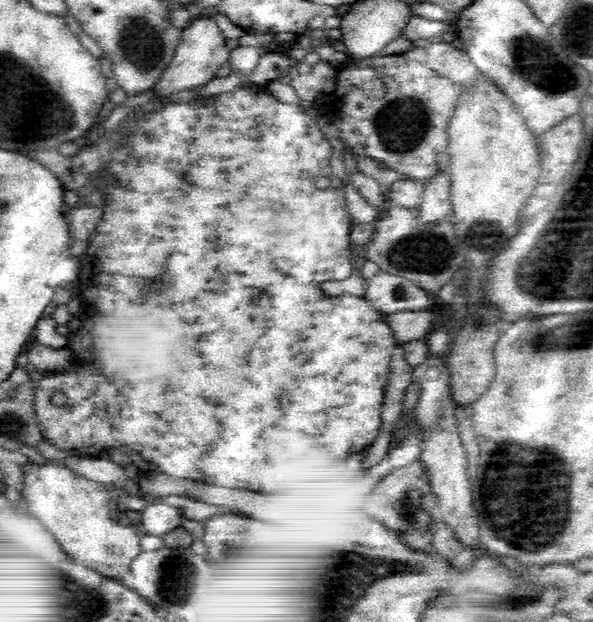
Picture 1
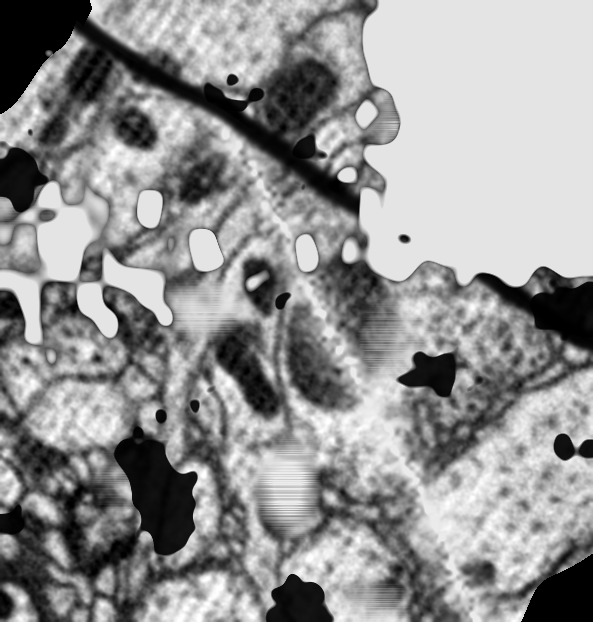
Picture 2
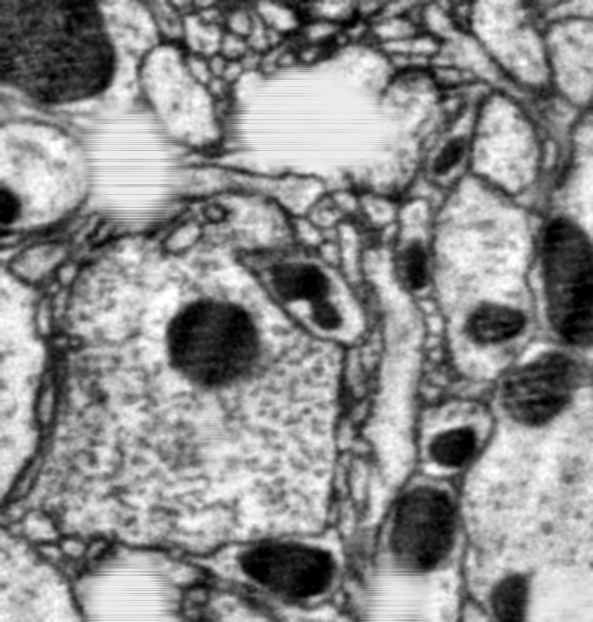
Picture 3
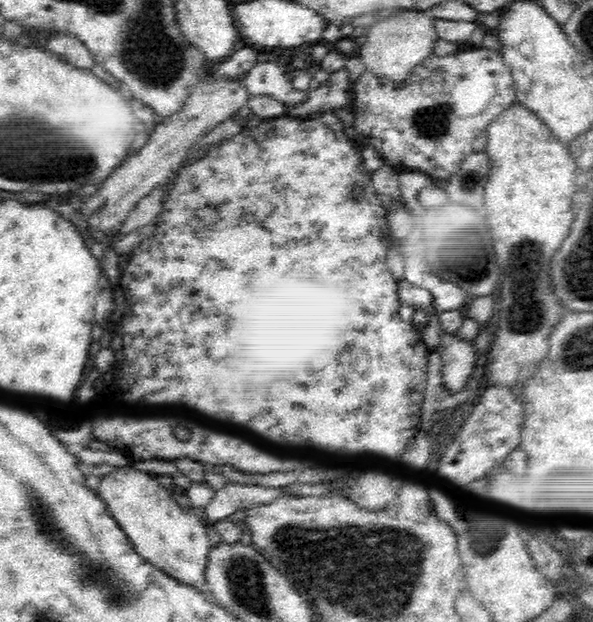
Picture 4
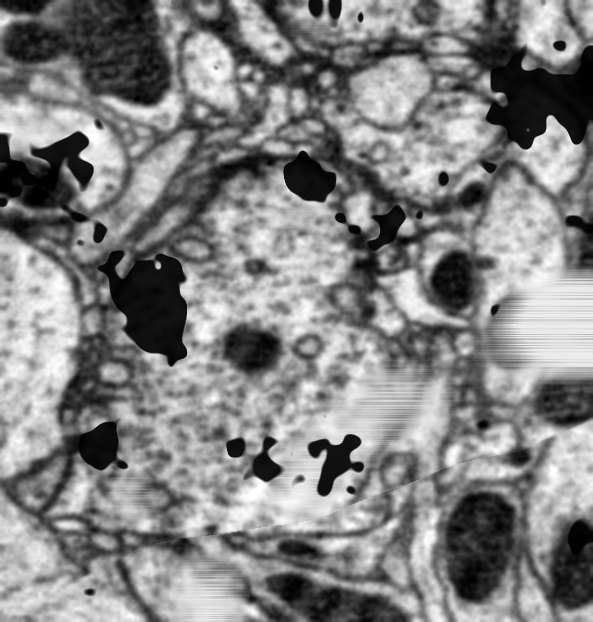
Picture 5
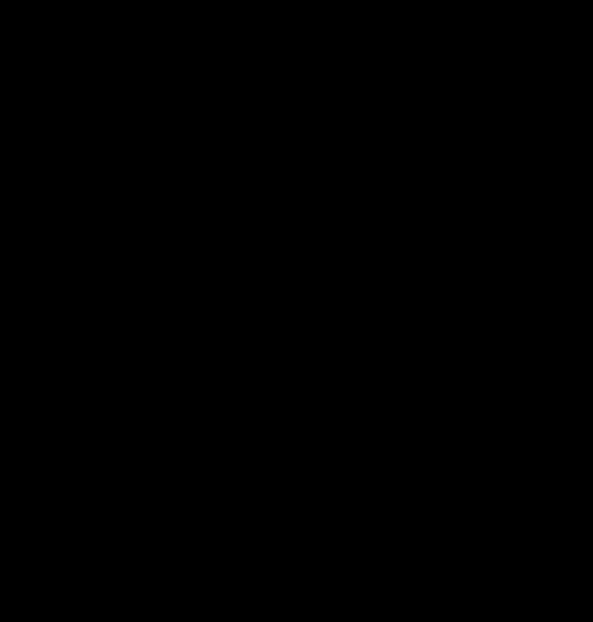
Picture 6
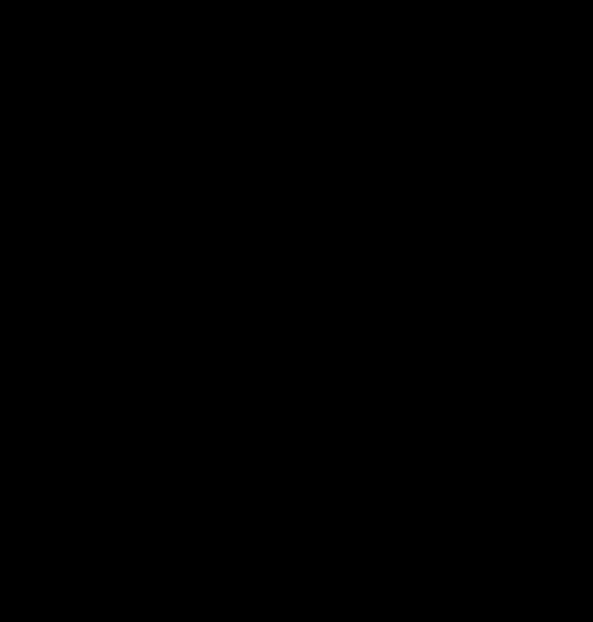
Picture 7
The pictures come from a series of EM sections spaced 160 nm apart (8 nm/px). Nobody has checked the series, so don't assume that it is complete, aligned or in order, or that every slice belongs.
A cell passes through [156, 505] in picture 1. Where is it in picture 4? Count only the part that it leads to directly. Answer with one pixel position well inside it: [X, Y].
[232, 498]

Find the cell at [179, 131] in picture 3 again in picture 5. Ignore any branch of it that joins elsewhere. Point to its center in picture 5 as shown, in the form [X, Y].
[208, 62]

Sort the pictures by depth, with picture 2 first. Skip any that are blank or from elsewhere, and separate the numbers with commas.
2, 3, 5, 4, 1

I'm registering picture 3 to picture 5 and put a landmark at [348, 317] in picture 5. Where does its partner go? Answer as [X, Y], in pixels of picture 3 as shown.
[305, 307]

